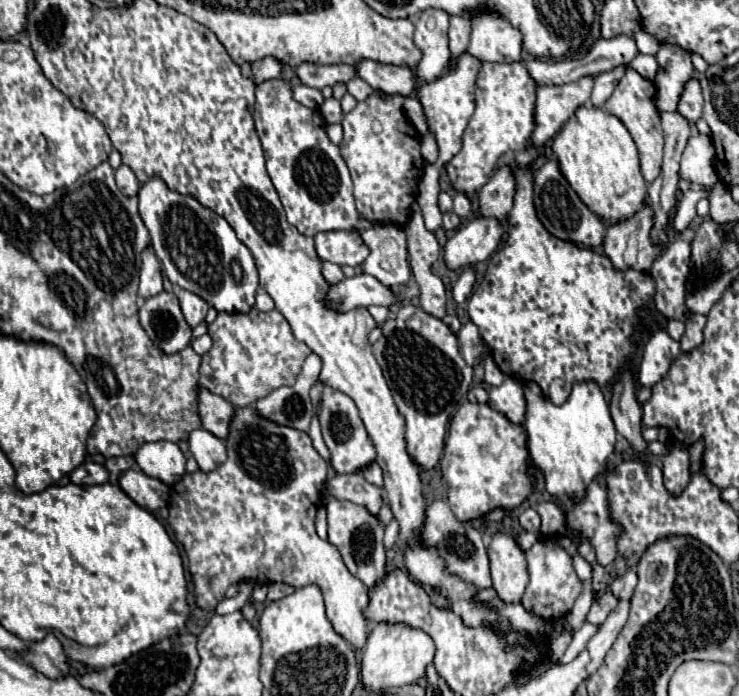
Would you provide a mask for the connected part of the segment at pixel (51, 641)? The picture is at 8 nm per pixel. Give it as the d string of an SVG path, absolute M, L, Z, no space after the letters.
M47 634L45 640L41 642L29 642L27 648L29 648L29 654L23 654L23 658L37 672L49 678L63 678L71 672L69 658L53 634Z

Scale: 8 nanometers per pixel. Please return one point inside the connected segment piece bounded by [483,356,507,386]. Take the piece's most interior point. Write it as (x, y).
(493, 376)

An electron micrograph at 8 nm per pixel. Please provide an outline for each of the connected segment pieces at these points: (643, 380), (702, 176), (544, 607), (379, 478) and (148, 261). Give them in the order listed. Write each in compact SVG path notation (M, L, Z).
M665 324L657 328L645 342L641 358L639 358L639 384L653 386L665 374L671 362L681 354L679 342L675 342L669 334Z
M697 134L689 138L681 158L679 178L701 186L713 186L719 182L715 172L715 150L709 136Z
M545 536L545 538L537 540L531 550L525 552L525 558L527 558L527 566L529 566L529 584L521 598L523 608L543 620L563 618L573 608L573 604L583 588L583 582L575 574L571 554L559 546L557 536Z
M371 462L369 466L365 466L365 468L363 468L363 476L365 476L365 480L371 482L373 486L377 486L377 488L383 486L383 470L379 468L377 462Z
M147 248L143 252L143 266L141 266L141 282L139 282L139 296L151 298L163 290L161 278L161 262L155 258L153 250Z

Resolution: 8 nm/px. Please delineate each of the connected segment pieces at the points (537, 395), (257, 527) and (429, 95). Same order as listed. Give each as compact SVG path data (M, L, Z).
M583 380L583 382L575 382L573 390L569 394L569 398L561 404L555 406L539 388L539 384L535 382L523 382L523 392L525 392L525 402L527 402L527 412L525 412L525 428L527 428L527 446L529 446L529 454L531 454L531 464L535 468L541 468L545 474L545 482L547 482L547 490L549 494L557 496L557 498L567 498L567 496L577 496L581 498L585 494L587 484L605 470L605 460L609 458L609 454L615 452L615 442L617 442L617 434L615 434L615 426L609 414L609 406L603 398L601 388L593 382L593 380Z
M247 406L235 408L229 422L225 448L227 460L219 468L211 472L197 470L193 474L185 474L175 486L171 486L167 524L187 554L195 604L207 612L215 610L215 606L223 600L227 586L241 580L259 584L269 584L275 580L293 588L317 584L323 592L327 618L331 620L335 632L351 642L353 648L363 648L369 626L369 622L363 618L363 608L369 602L367 588L361 580L351 576L343 564L343 558L339 556L339 550L327 540L321 540L315 532L315 514L327 480L327 462L313 448L309 434L275 424L259 416L253 406Z
M463 52L457 60L459 60L459 66L455 72L439 78L437 82L429 82L429 84L423 84L417 88L417 98L423 106L429 134L437 140L439 156L455 156L459 152L463 130L465 130L473 110L475 110L473 88L475 88L477 72L481 68L481 60L471 56L469 52Z

